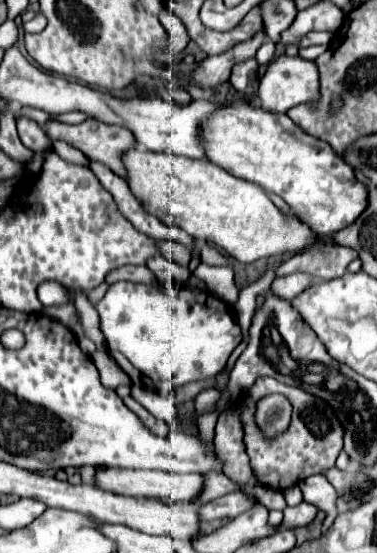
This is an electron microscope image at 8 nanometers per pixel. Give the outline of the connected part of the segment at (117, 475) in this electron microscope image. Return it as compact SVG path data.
M97 469L95 473L95 487L103 491L111 491L117 495L131 495L131 497L153 497L165 499L171 503L187 503L197 497L197 491L203 489L205 477L195 475L177 475L165 471L131 471L131 469Z

